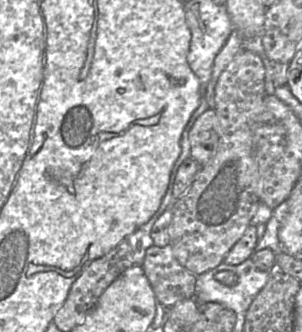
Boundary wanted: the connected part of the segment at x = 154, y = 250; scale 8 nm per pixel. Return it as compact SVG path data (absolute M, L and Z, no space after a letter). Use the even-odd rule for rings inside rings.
M171 244L150 246L141 267L157 301L164 307L170 308L182 300L194 298L197 276L179 264Z

